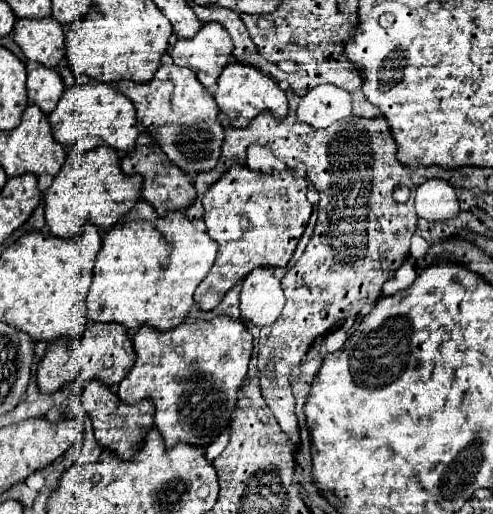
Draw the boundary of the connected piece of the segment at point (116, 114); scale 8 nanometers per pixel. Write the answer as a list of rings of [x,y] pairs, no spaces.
[[[86,83],[78,87],[66,87],[56,109],[48,115],[54,139],[62,143],[66,149],[88,151],[100,143],[116,149],[116,151],[132,151],[136,139],[140,135],[138,119],[134,105],[126,95],[122,95],[114,85],[108,83]]]

